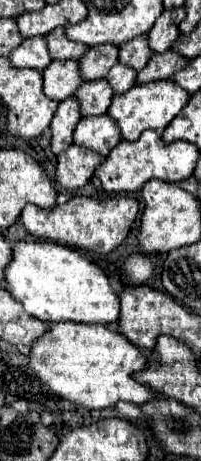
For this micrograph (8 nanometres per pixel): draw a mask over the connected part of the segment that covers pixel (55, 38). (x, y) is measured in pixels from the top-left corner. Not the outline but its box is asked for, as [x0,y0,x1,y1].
[45,28,89,60]

